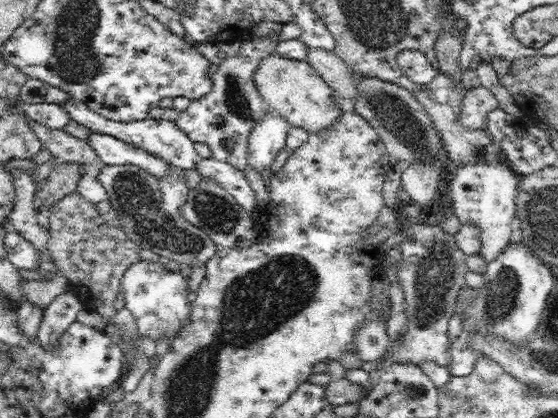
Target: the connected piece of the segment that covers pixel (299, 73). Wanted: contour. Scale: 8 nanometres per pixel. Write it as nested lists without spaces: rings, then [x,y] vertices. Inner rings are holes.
[[[275,53],[266,56],[255,72],[254,82],[266,107],[278,111],[290,127],[302,127],[308,134],[328,129],[330,125],[339,121],[343,113],[336,92],[320,78],[306,60],[290,60]]]

